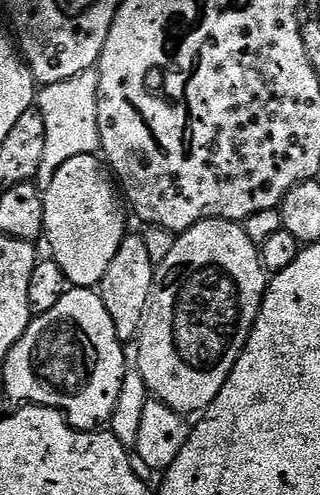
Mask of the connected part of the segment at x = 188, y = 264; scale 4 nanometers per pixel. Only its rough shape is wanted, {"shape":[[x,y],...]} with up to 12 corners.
{"shape":[[234,221],[156,270],[134,365],[179,413],[211,407],[270,277]]}

